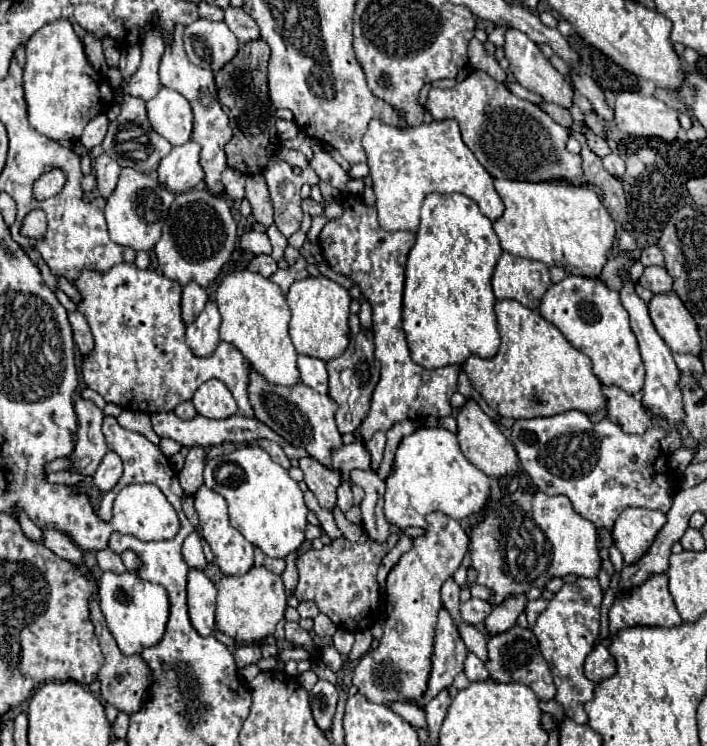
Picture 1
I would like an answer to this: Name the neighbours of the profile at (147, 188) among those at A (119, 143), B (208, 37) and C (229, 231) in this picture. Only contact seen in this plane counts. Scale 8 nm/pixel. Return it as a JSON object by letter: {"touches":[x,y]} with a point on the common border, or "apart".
{"A":{"touches":[138,171]},"B":"apart","C":{"touches":[163,224]}}

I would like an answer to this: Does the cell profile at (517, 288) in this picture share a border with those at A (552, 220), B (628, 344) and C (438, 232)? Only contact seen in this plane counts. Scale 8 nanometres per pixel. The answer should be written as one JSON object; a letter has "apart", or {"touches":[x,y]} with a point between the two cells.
{"A":{"touches":[527,258]},"B":{"touches":[542,297]},"C":{"touches":[492,276]}}

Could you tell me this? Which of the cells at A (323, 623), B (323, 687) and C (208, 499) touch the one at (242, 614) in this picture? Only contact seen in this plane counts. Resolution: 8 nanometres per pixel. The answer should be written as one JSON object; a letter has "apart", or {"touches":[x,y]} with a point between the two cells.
{"A":"apart","B":"apart","C":{"touches":[239,575]}}

